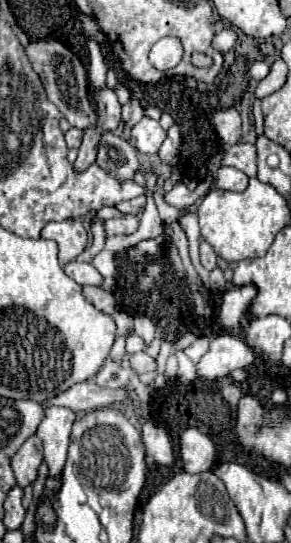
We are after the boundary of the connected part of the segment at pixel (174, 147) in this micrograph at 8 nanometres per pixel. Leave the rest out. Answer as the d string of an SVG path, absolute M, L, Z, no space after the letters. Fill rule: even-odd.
M174 124L167 131L167 136L161 145L158 152L159 156L164 162L168 162L170 166L178 162L178 148L181 145L181 132L180 128Z

